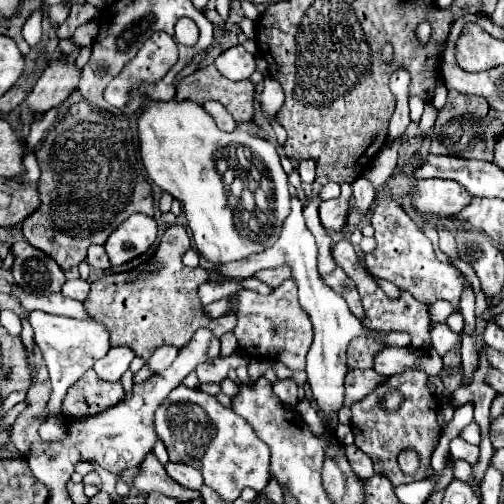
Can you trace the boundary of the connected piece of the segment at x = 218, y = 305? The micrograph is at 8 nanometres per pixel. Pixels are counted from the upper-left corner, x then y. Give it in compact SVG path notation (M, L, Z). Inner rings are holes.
M223 298L223 300L217 300L209 306L205 306L205 312L209 312L209 316L221 316L229 310L229 298Z

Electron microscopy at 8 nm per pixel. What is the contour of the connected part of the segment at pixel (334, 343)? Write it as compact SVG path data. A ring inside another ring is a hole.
M293 196L291 198L291 212L285 218L285 224L281 228L281 234L277 238L277 242L259 252L253 254L241 262L233 262L233 264L223 264L217 266L219 272L231 276L231 278L249 278L253 276L257 270L263 270L265 266L291 266L293 280L299 288L299 304L301 308L309 314L311 322L313 322L313 344L309 348L307 354L307 380L311 384L313 396L317 400L317 404L321 406L323 414L331 414L337 412L343 404L343 378L347 374L347 346L353 338L359 336L371 336L377 342L385 344L385 346L407 346L411 342L411 338L403 332L377 332L377 330L369 330L365 328L365 324L361 324L361 320L357 316L353 316L353 312L349 312L345 300L341 296L337 296L323 280L321 274L317 270L317 246L313 240L313 234L307 230L305 220L303 220L303 204Z

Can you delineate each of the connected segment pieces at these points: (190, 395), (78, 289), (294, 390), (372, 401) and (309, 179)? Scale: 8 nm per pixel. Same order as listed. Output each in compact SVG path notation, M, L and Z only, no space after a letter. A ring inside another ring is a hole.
M183 384L177 386L155 412L155 430L167 446L169 460L197 468L203 474L203 482L227 502L237 500L241 490L247 486L255 492L261 492L269 482L269 448L257 438L253 428L241 416L237 416L231 408L219 404L215 396L209 396L201 390L191 390Z
M67 280L65 284L63 284L63 288L61 288L61 294L63 296L67 296L67 298L75 298L75 300L85 300L87 298L87 294L89 294L89 282L87 280Z
M293 378L275 380L273 390L275 390L275 394L281 398L283 404L295 408L295 404L297 404L297 400L299 400L299 386L297 386L297 382L295 382Z
M407 368L401 374L389 376L387 382L379 384L371 394L367 394L363 400L359 400L351 406L351 412L353 412L351 430L355 434L355 444L373 460L375 472L387 476L393 482L393 486L423 480L427 468L431 466L431 454L437 448L439 438L441 438L441 428L437 422L439 402L437 402L437 396L431 394L431 390L427 386L427 378L429 376L425 372L421 372L419 368ZM395 386L403 392L405 402L401 404L401 408L397 412L385 412L377 406L377 400L387 392L387 388L395 388ZM409 446L421 454L421 470L417 470L413 476L403 474L397 466L397 454Z
M313 160L299 162L297 172L299 172L299 176L301 176L301 180L303 180L305 184L313 184L313 180L315 180L315 164L313 164Z

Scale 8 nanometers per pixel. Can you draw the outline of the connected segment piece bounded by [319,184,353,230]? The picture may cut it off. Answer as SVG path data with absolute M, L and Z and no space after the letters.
M341 184L341 196L335 200L325 200L319 204L319 216L321 224L327 230L341 230L347 220L347 210L349 210L349 196L353 192L353 186Z

